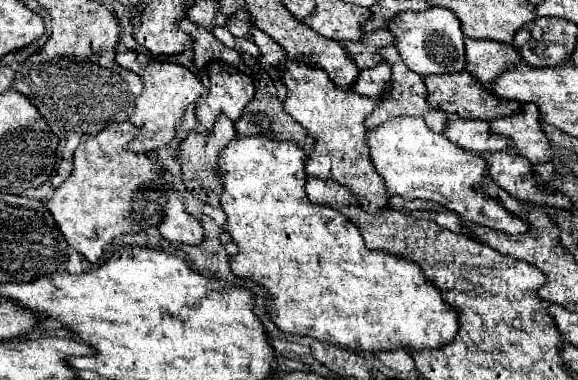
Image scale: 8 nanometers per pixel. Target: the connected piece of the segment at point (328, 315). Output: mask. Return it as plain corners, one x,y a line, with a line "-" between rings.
236,135
218,155
222,179
220,205
226,213
226,229
238,253
230,257
236,277
250,279
268,291
270,321
292,335
308,335
338,347
356,351
390,351
390,349
436,349
456,337
456,313
444,307
440,289
424,281
420,267
406,259
368,251
358,229
332,211
314,207
304,195
304,159
306,151
296,143
274,141
264,135

